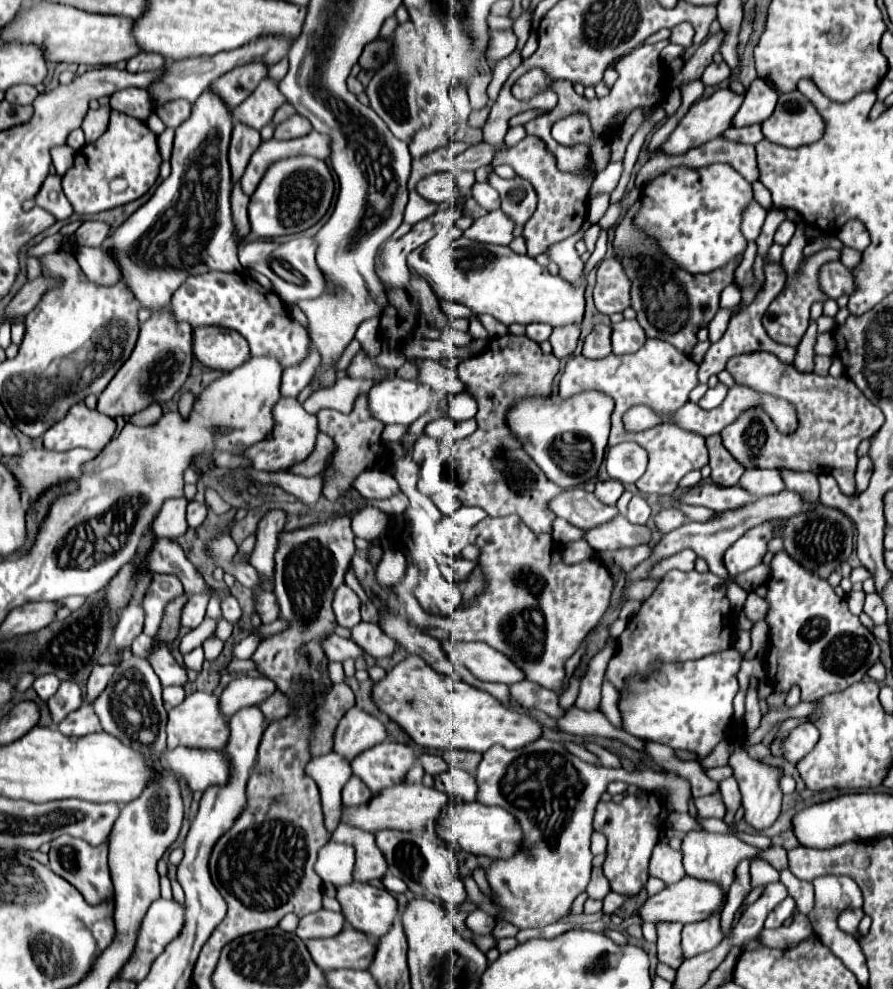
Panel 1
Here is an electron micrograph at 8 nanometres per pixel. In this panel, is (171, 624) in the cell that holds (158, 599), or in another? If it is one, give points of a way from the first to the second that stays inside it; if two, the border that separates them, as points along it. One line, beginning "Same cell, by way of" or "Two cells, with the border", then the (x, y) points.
Two cells, with the border (155, 637), (159, 634), (160, 626), (162, 625), (167, 607), (173, 601), (176, 601), (179, 597), (182, 597), (184, 592)

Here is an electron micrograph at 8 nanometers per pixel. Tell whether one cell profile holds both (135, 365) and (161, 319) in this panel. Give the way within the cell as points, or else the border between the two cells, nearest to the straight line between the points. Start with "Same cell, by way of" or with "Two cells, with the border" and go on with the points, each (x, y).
Same cell, by way of (159, 350)

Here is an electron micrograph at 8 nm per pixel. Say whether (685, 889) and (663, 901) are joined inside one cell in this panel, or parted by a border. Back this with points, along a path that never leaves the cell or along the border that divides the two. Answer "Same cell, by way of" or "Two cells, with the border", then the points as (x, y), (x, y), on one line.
Same cell, by way of (672, 895)

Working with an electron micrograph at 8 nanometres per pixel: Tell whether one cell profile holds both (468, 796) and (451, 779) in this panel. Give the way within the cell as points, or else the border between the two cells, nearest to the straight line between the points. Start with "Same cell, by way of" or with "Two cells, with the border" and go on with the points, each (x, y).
Same cell, by way of (461, 786)

